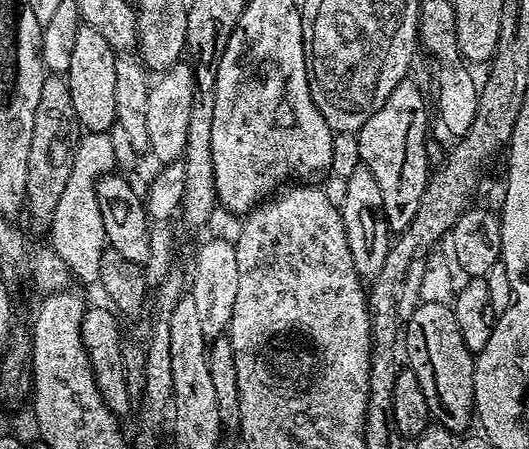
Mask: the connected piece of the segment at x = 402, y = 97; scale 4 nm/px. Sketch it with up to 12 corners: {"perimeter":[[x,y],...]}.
{"perimeter":[[413,78],[355,133],[390,233],[419,214],[429,112]]}

